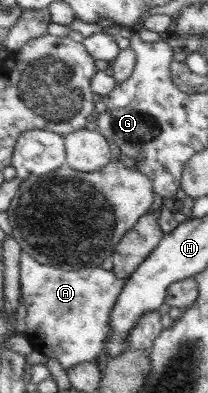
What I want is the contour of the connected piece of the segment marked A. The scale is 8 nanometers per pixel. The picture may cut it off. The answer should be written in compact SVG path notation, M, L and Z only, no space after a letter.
M22 252L20 281L27 309L25 335L36 351L47 358L53 357L63 369L80 362L100 362L110 332L110 312L123 280L100 267L81 266L78 271L63 271Z

